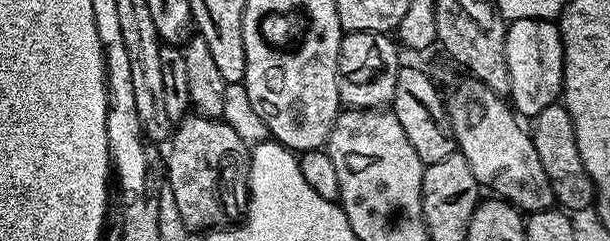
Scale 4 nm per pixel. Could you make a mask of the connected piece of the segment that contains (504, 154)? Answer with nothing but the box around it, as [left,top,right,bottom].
[447,79,555,214]

